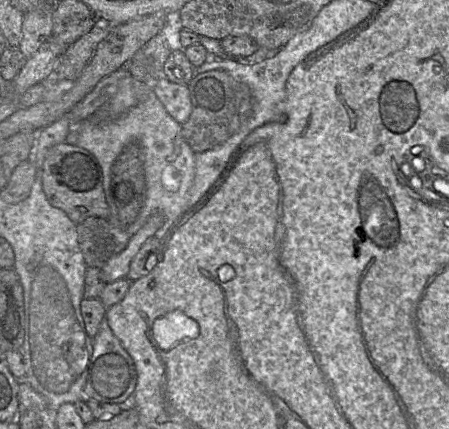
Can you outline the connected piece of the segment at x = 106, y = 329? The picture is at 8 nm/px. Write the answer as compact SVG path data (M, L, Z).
M104 317L98 333L92 338L92 354L83 388L82 401L94 399L98 402L121 404L134 394L137 379L137 371L132 357L114 335Z

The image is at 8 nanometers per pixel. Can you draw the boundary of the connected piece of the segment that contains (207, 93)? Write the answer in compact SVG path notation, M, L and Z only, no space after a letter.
M223 70L195 74L188 89L192 111L182 129L184 138L195 153L214 149L226 142L253 114L254 101L250 88Z

